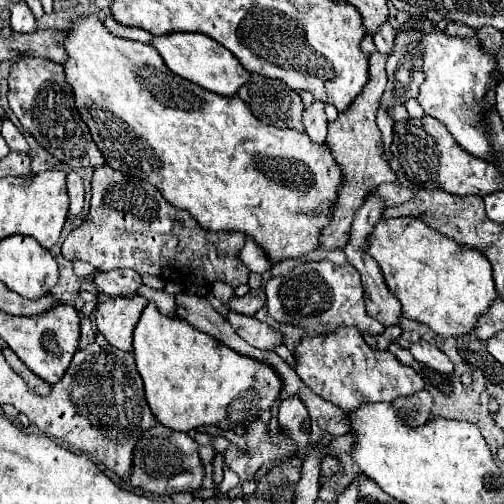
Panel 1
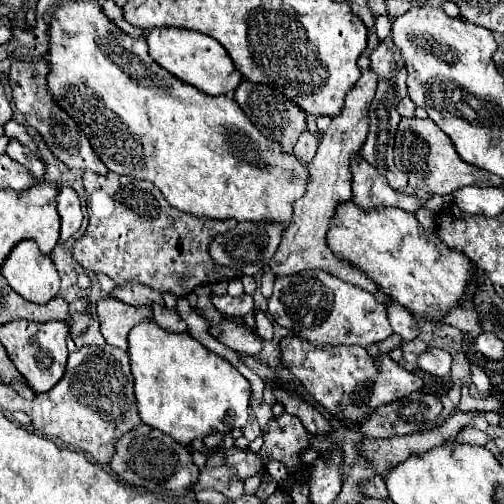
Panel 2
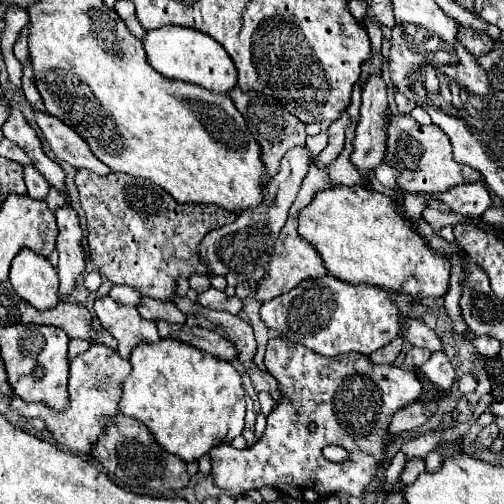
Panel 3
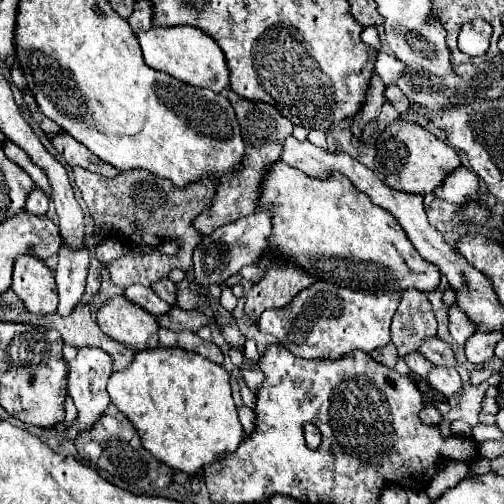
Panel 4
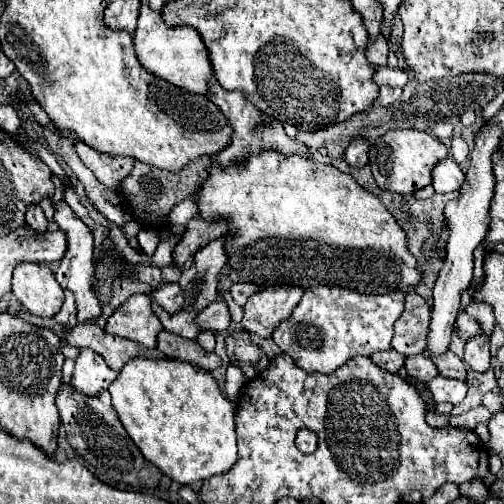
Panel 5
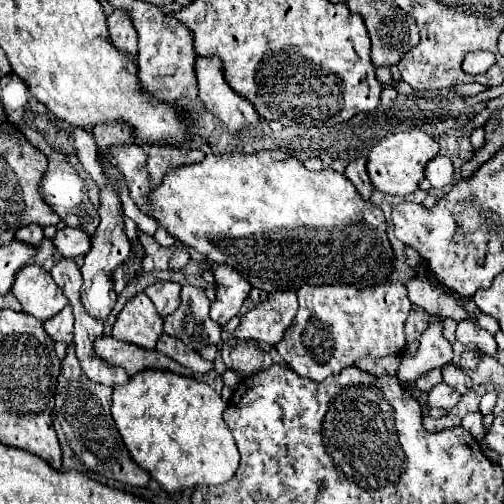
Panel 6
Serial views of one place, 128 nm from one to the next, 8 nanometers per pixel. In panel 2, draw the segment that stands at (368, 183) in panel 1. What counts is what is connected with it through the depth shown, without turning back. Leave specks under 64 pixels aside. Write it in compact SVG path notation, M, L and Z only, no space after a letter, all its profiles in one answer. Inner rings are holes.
M372 68L362 70L360 80L346 96L344 110L332 118L330 128L322 134L318 152L316 152L312 164L308 164L308 170L310 170L308 190L300 200L294 202L294 220L284 230L282 242L280 242L274 258L270 260L270 268L276 276L296 274L306 268L322 268L346 282L352 282L352 284L368 290L374 296L380 296L380 292L376 290L376 284L372 280L368 280L368 276L364 276L364 272L360 272L360 268L352 268L352 264L348 264L348 260L340 260L338 256L332 256L332 250L326 244L326 232L330 228L330 222L334 218L338 204L348 202L352 198L350 164L352 164L352 156L360 156L360 150L362 150L368 130L370 130L368 110L374 100L376 86L378 86L378 76L372 72Z

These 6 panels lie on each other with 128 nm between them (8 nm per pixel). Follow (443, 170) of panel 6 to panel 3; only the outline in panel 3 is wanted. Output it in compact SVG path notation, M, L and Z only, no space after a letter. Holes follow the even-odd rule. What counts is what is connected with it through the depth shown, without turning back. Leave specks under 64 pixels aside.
M466 182L458 184L448 192L442 192L438 196L444 204L450 206L452 212L462 214L466 218L478 218L482 212L486 212L492 204L490 192L484 186L484 182Z

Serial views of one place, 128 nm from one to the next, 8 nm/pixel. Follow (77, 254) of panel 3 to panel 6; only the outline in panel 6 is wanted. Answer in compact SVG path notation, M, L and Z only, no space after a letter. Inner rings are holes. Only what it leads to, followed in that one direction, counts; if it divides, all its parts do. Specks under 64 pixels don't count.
M66 306L62 312L52 316L50 320L46 320L44 322L44 330L50 334L52 340L64 342L64 344L72 344L72 330L74 330L72 308Z

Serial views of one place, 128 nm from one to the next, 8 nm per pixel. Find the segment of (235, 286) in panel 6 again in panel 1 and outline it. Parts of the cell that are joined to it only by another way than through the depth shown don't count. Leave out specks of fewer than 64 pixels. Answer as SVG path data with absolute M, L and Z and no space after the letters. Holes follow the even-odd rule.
M120 268L120 270L108 270L108 272L96 272L92 276L94 286L110 296L132 296L136 294L136 288L140 286L140 274Z

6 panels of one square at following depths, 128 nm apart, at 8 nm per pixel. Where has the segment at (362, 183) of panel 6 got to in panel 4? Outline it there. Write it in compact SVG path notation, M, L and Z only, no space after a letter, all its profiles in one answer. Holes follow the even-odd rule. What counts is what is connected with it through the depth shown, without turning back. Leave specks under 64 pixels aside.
M374 72L374 74L372 74L372 80L370 80L368 94L366 94L366 100L364 100L360 112L356 112L356 116L354 116L354 124L352 124L352 134L354 134L354 136L358 136L358 134L362 132L362 128L364 128L370 120L374 120L374 118L378 116L382 104L384 104L384 82L382 82L382 78Z

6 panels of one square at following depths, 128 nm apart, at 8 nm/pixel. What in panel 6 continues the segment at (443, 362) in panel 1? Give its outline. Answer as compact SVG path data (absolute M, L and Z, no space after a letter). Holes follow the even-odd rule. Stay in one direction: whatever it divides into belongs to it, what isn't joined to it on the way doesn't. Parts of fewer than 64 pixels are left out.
M444 382L436 384L428 392L428 404L432 408L446 408L446 410L450 410L450 408L454 408L458 404L460 398L462 398L460 392L456 392L456 388L452 388L452 386L444 384Z

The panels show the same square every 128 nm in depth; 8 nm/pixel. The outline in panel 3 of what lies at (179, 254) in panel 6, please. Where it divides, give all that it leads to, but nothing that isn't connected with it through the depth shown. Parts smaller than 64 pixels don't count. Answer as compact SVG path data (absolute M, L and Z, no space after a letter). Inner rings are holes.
M236 86L236 88L230 90L230 98L234 100L236 108L238 108L238 110L242 112L242 116L246 118L246 124L248 124L252 136L254 136L254 138L260 142L260 146L262 146L262 156L264 156L262 160L266 162L266 176L264 176L264 180L268 182L270 178L276 176L276 172L278 172L278 168L280 168L282 156L284 156L288 150L292 150L294 146L304 146L304 144L306 144L306 138L308 138L306 126L304 126L296 116L292 116L292 114L284 108L284 104L280 104L278 100L272 100L270 96L264 96L264 94L260 94L260 92L254 92L254 90L242 92L242 90Z

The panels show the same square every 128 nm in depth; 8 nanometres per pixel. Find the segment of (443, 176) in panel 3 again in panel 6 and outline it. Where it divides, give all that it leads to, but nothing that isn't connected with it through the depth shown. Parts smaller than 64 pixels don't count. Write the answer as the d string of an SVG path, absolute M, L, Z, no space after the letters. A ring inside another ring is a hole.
M412 130L412 132L402 132L388 136L380 140L368 154L368 174L376 190L384 194L396 194L396 196L408 196L418 190L420 180L424 180L424 168L426 164L438 156L438 142L428 136L422 130Z

